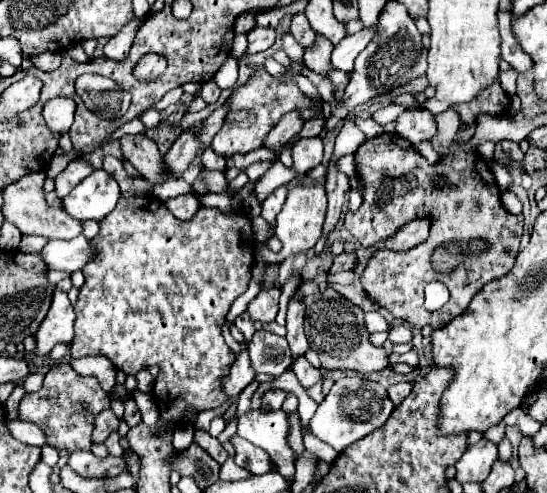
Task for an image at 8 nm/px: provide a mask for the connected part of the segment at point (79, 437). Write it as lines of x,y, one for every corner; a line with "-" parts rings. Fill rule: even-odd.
56,364
44,378
44,384
38,392
32,392
32,394
26,394
22,400
20,400
20,406
18,406
18,420
24,420
24,422
32,422
36,424
44,436
46,436
46,442
56,448
58,452
66,450
68,454
76,452
76,450
90,450
92,448
92,432
94,432
94,418
96,414
100,414
104,408
110,408
110,396
108,392
104,392
98,384
96,378
92,376
80,376
76,374
70,364

